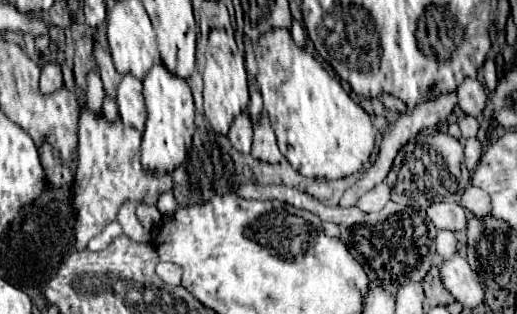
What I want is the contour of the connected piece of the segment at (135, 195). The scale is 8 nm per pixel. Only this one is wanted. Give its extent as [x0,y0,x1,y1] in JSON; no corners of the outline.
[73,105,171,249]

